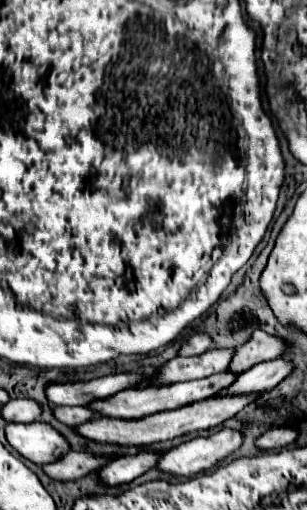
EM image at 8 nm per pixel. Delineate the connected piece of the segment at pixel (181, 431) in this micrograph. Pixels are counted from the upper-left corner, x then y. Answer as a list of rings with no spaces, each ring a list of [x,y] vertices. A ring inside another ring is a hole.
[[[238,393],[238,395],[216,395],[216,397],[208,397],[206,401],[194,401],[192,405],[184,405],[182,409],[172,409],[166,413],[152,413],[150,417],[142,417],[142,419],[110,419],[110,417],[100,417],[100,419],[92,419],[88,423],[82,423],[80,427],[76,427],[76,431],[88,439],[100,441],[100,443],[112,443],[112,445],[152,445],[158,441],[168,441],[192,431],[206,431],[212,429],[220,423],[224,423],[226,419],[234,417],[236,413],[240,413],[246,405],[254,403],[262,393]]]

